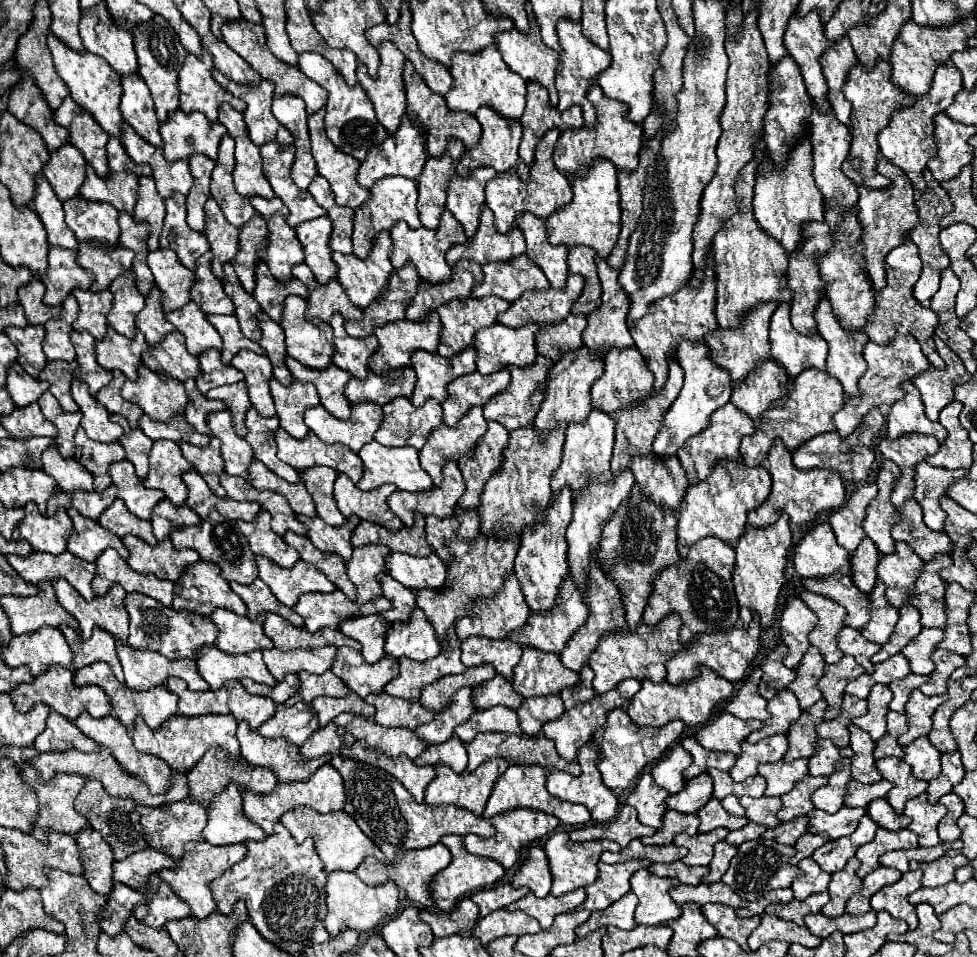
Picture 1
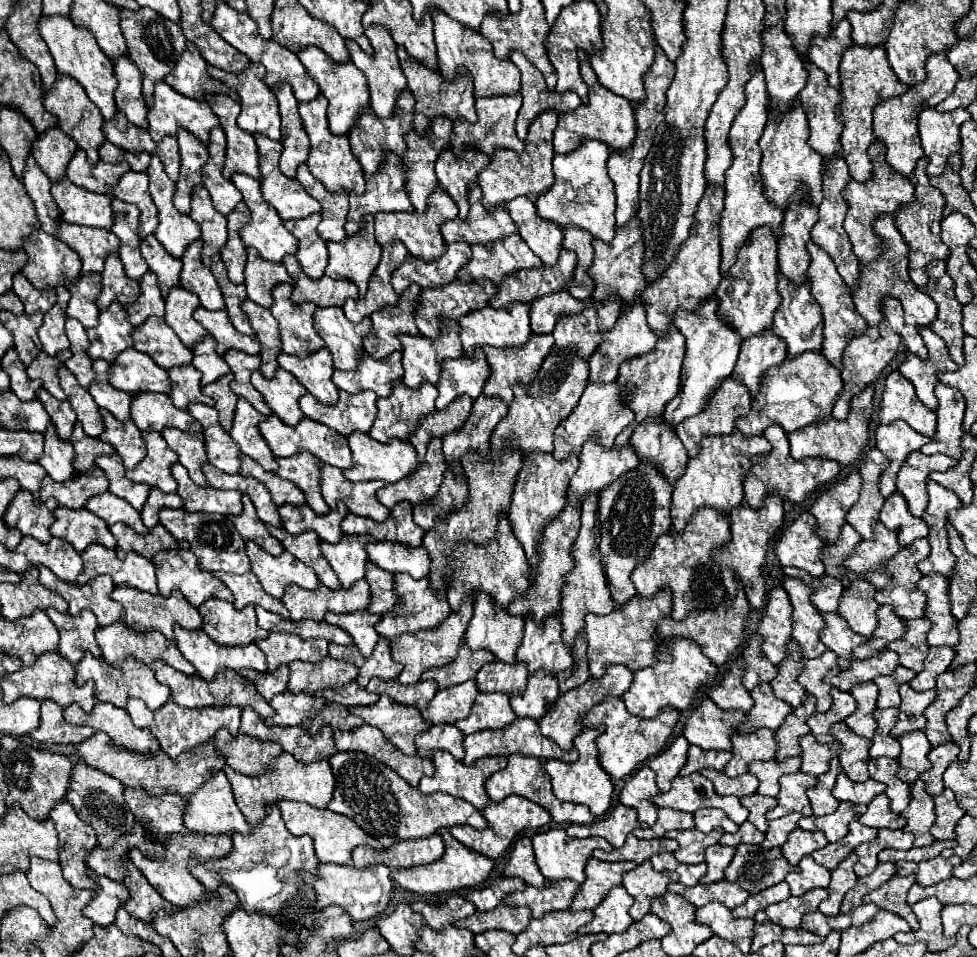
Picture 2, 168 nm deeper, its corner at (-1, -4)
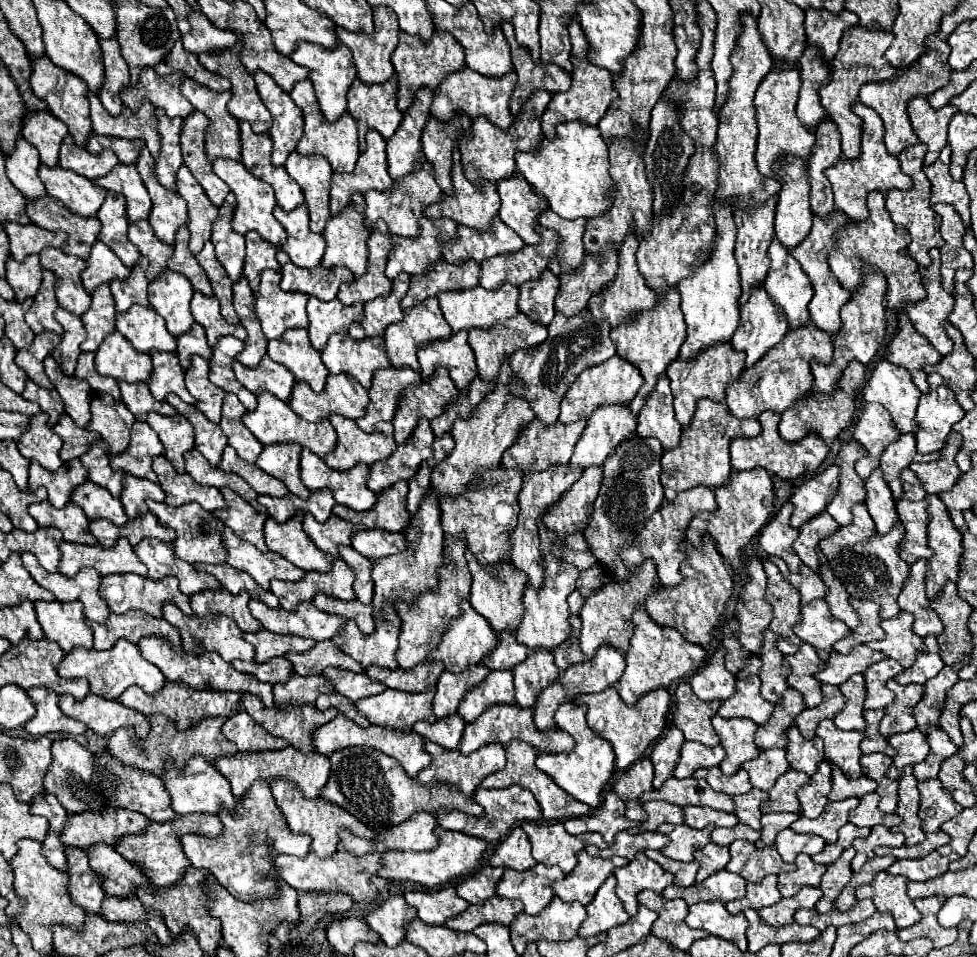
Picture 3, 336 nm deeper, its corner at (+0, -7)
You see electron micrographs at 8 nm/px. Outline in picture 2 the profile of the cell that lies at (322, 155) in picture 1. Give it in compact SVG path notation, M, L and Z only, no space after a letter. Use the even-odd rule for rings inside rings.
M319 95L317 99L313 99L309 103L299 103L299 115L303 119L303 127L305 127L309 141L311 141L307 167L313 173L313 177L319 179L325 185L325 189L331 193L343 193L345 191L345 193L363 195L363 189L365 189L363 169L359 167L359 161L351 155L349 137L347 135L341 135L341 137L331 135L331 131L327 127L325 109L327 109L327 99L323 95Z

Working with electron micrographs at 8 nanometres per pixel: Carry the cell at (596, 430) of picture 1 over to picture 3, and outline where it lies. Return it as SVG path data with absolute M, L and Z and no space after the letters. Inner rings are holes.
M616 354L608 358L606 362L600 362L596 366L586 368L582 374L576 376L572 386L566 392L566 398L560 402L560 422L576 422L578 418L590 418L594 412L594 406L600 406L606 400L620 400L620 402L630 402L636 392L640 390L644 378L636 366L630 366L630 362L618 358Z

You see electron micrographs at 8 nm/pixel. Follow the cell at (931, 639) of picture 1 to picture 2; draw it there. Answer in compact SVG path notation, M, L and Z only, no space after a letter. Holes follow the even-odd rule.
M915 619L915 621L907 621L907 633L903 635L903 639L897 639L889 645L891 651L895 651L899 655L899 661L903 667L913 669L915 673L925 669L925 657L927 657L927 633L931 629L931 621L925 619Z

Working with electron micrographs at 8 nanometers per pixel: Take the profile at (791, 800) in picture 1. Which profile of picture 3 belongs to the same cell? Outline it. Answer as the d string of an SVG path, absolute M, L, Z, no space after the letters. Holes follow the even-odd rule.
M790 768L786 774L782 774L776 784L768 790L768 800L762 802L760 810L766 812L800 812L798 806L798 798L796 798L796 790L798 786L804 786L810 780L810 776L806 776L800 770Z

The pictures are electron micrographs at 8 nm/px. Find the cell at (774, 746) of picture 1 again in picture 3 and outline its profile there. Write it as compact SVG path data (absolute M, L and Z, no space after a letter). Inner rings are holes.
M714 716L712 726L720 736L720 744L726 750L726 758L720 764L720 770L728 774L736 774L742 762L756 758L758 748L754 746L754 732L758 724L750 722L748 718L722 718Z

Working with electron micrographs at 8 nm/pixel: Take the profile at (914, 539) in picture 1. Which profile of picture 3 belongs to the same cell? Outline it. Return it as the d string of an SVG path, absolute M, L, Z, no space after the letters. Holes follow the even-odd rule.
M874 468L870 478L864 482L864 486L866 486L864 504L876 524L878 534L886 534L886 530L890 530L894 522L898 522L898 516L894 510L894 498L890 494L890 488L882 478L882 470Z

